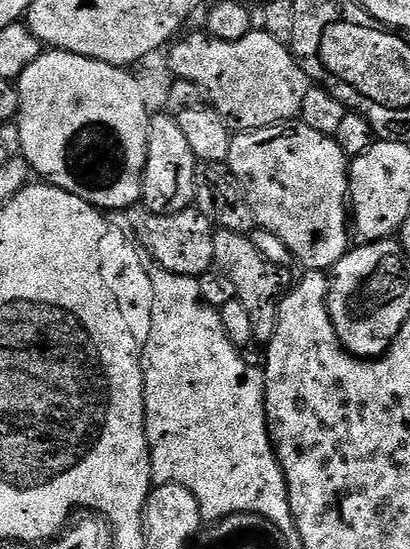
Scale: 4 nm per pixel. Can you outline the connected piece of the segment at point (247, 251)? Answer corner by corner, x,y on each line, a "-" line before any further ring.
224,228
218,229
213,238
213,254
215,255
215,267
219,268
225,274
229,274
234,288
237,289
235,298
241,302
241,306
245,306
245,310
249,314
249,319
253,321
253,338
255,339
255,344
265,346
271,341
273,334
277,330
279,302
285,295
285,287
283,288
284,269
277,267
273,262
269,262
265,258
265,254
261,254
261,250
257,250
257,246
253,246
250,235
242,232
234,232
233,230
225,230

